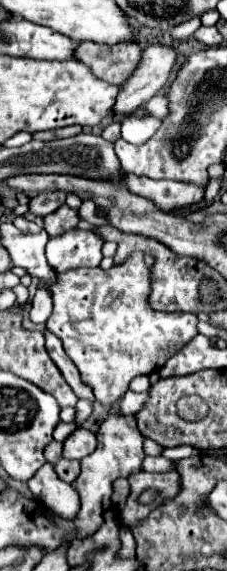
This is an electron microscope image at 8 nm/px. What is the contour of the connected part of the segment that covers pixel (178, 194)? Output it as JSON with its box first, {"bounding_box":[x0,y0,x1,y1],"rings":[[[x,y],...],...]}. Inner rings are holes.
{"bounding_box":[123,173,207,213],"rings":[[[129,173],[129,177],[123,181],[123,187],[143,197],[151,197],[161,211],[171,213],[183,207],[191,207],[193,203],[199,203],[205,195],[207,185],[183,183],[171,179],[149,179],[149,177]]]}

